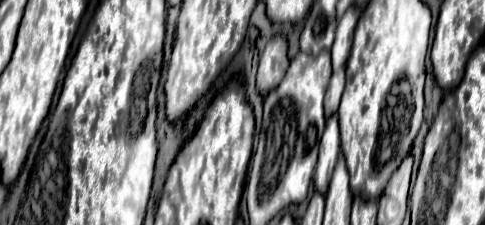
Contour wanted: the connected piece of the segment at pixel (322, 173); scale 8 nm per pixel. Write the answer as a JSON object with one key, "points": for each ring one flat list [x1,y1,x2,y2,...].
{"points":[[331,116,321,136,319,162,317,162,315,176,313,176,313,184,319,194,325,194,325,190,329,190,329,178,333,174,337,156,339,156,339,124,337,124,337,116]]}

